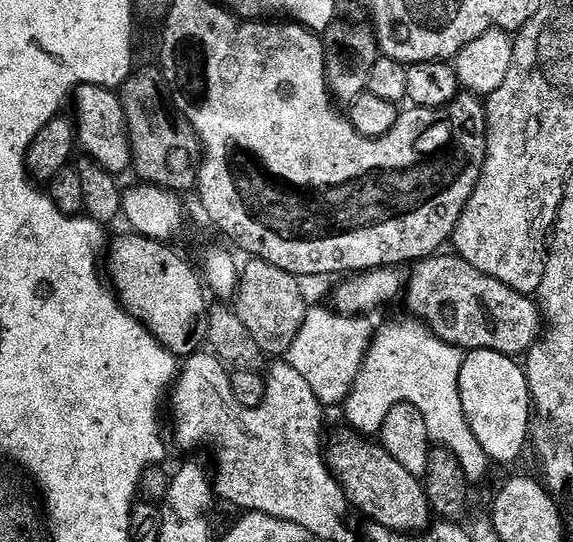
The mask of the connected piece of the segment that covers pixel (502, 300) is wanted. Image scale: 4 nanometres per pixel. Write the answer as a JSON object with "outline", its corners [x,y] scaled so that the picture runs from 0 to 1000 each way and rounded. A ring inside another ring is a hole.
{"outline":[[[749,470],[717,491],[719,513],[710,513],[709,541],[712,533],[712,563],[728,577],[721,579],[756,618],[794,644],[853,644],[883,662],[920,653],[946,614],[944,565],[934,563],[927,546],[838,504],[801,472],[768,472]]]}

